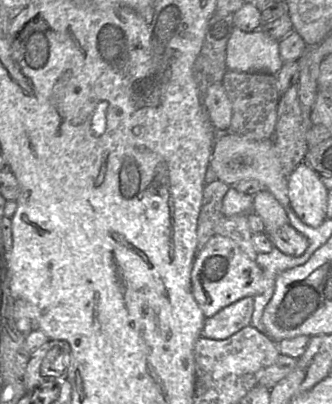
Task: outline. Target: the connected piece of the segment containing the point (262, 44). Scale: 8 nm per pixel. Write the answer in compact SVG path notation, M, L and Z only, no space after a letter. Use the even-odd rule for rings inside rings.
M235 28L227 44L228 70L276 75L284 65L279 53L279 40L261 28L244 32Z

